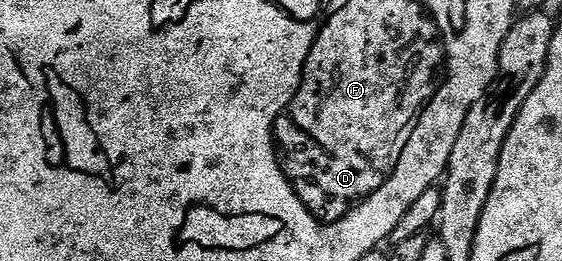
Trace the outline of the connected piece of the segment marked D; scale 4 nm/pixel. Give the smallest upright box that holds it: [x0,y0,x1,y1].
[272,113,393,229]

